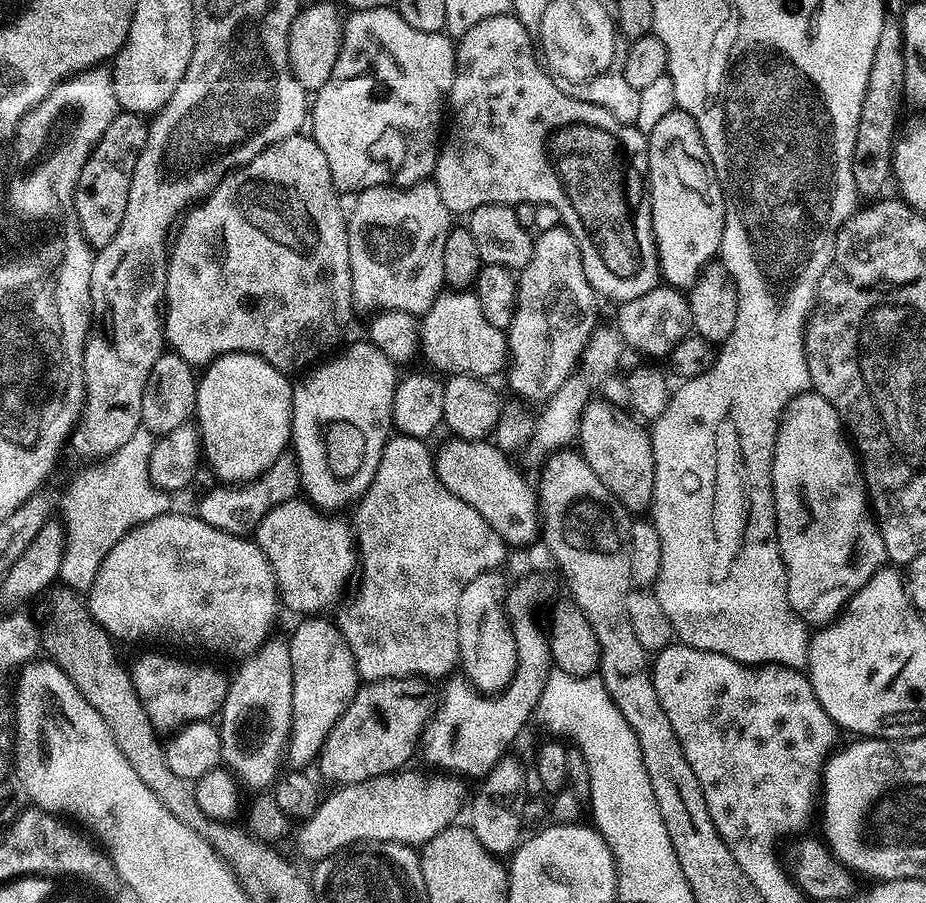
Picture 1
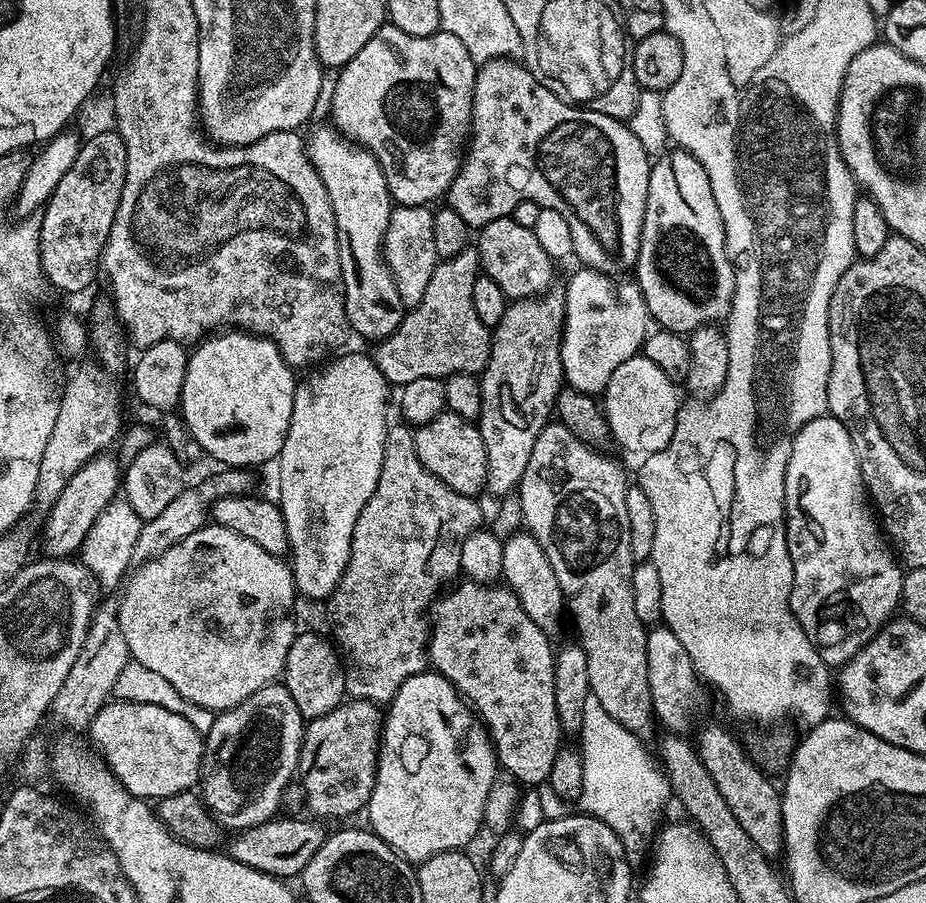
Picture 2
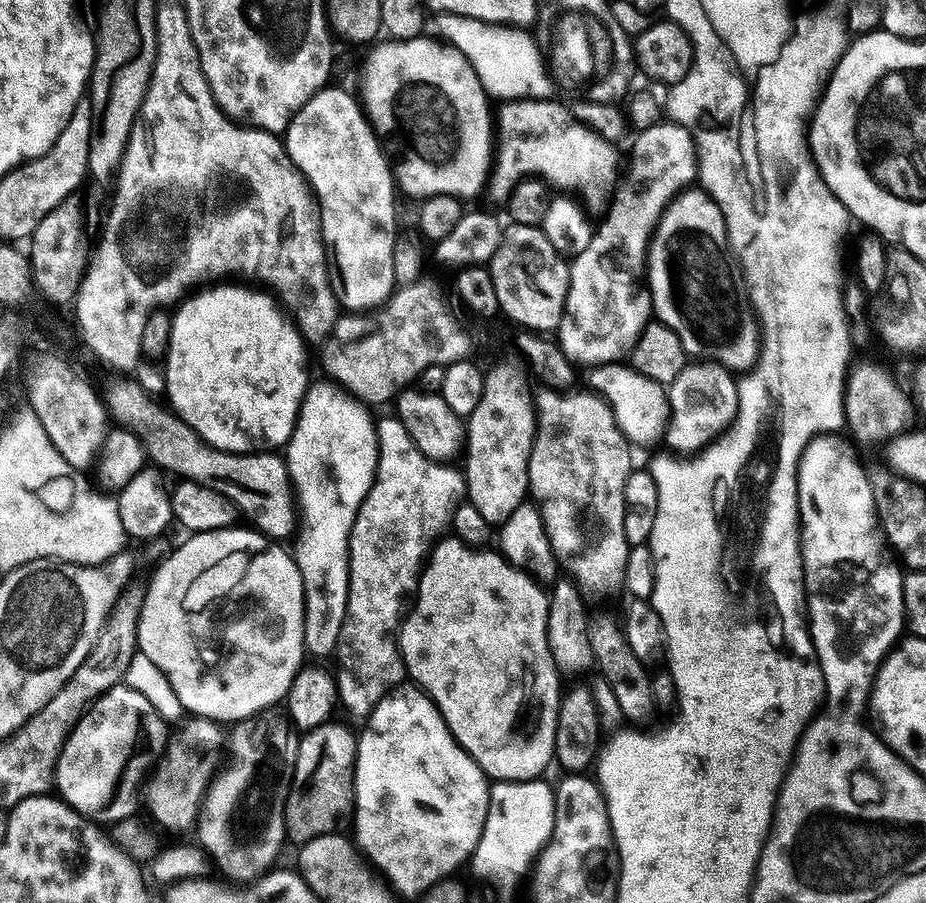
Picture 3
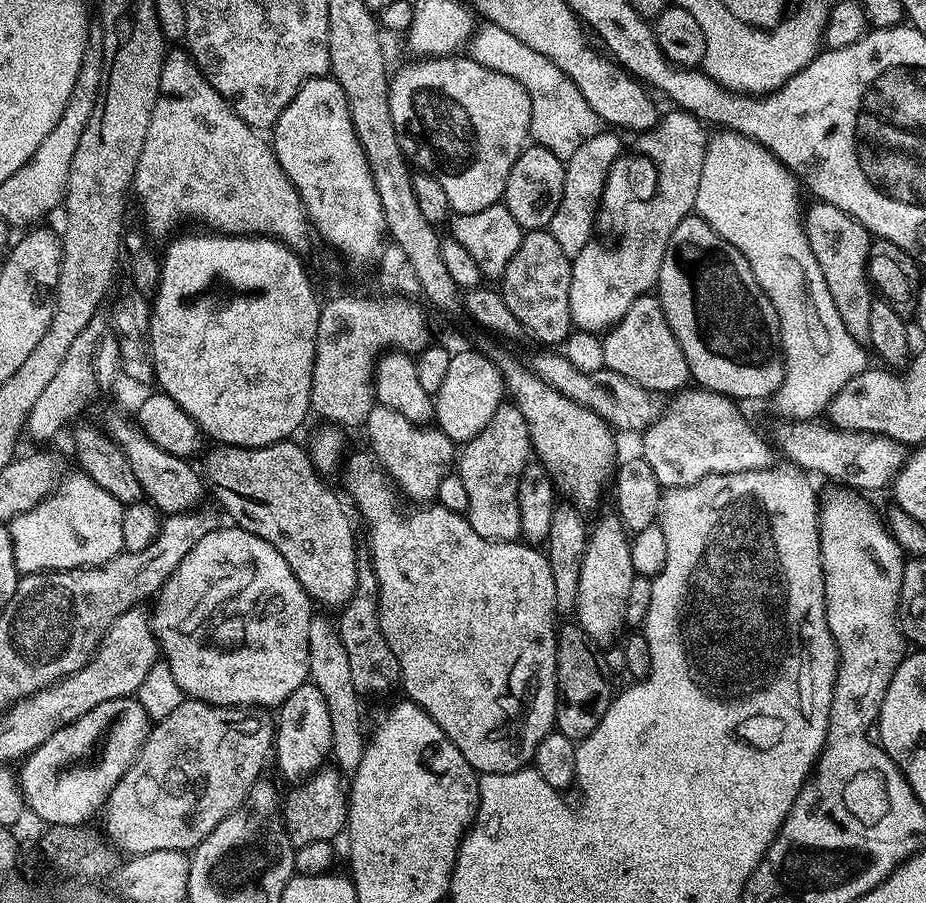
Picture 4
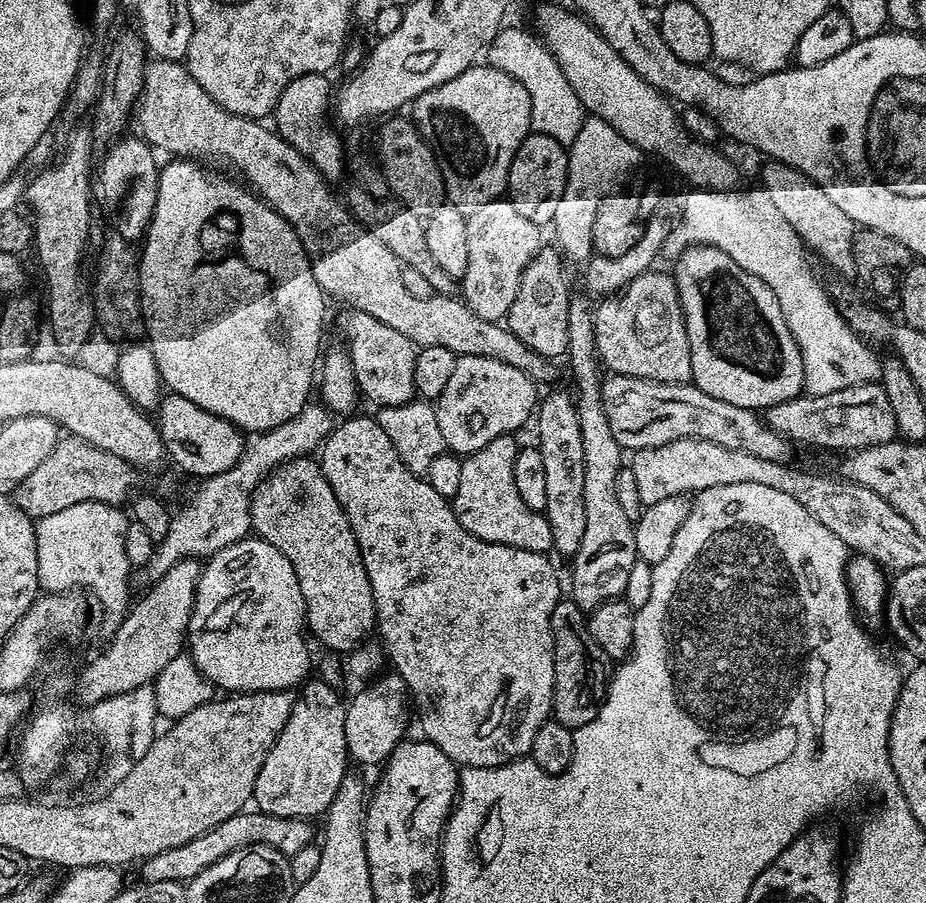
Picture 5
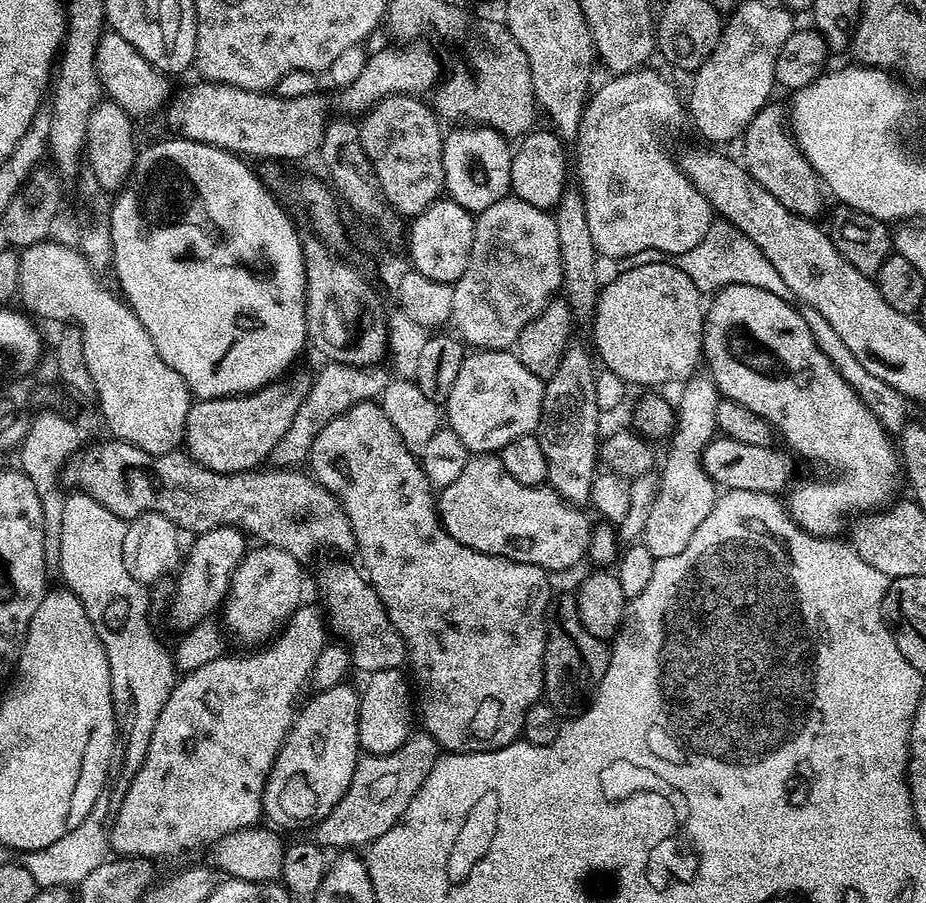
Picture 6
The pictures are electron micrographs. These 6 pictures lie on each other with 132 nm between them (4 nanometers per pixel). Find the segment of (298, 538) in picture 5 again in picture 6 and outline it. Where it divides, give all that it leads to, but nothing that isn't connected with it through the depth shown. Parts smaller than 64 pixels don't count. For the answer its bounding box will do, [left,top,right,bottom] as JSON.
[320,563,408,674]

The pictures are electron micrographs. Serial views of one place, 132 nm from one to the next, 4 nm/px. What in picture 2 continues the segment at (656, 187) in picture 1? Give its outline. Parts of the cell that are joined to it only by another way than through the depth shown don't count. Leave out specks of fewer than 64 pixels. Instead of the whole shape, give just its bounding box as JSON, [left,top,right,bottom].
[634,150,736,334]

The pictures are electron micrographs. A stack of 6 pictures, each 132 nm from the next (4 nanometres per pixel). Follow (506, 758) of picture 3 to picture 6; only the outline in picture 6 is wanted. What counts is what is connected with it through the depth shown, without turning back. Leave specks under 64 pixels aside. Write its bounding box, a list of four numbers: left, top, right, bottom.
[306,400,554,753]

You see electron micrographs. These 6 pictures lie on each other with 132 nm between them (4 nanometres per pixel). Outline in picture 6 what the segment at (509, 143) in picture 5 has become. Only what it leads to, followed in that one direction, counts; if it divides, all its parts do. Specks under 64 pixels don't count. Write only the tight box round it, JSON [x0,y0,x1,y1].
[442,126,513,214]

